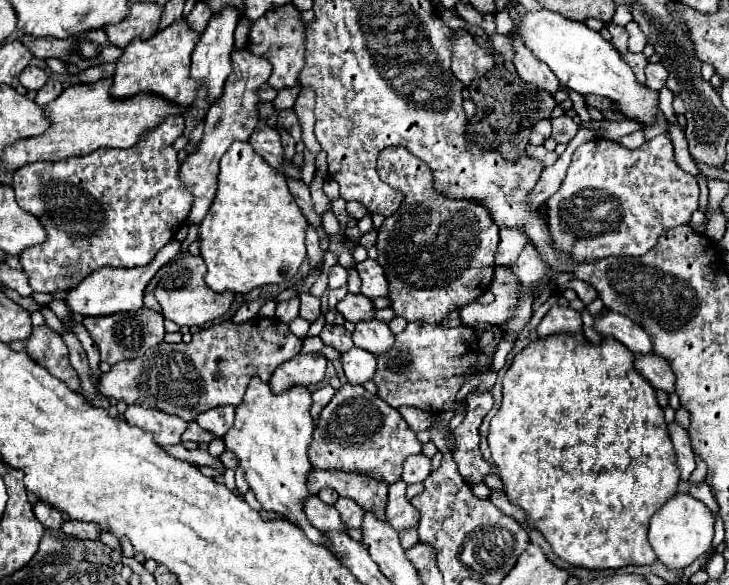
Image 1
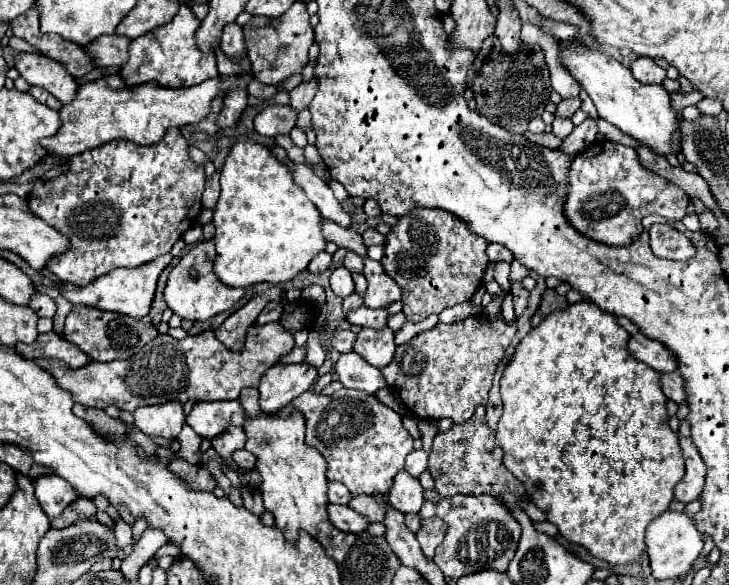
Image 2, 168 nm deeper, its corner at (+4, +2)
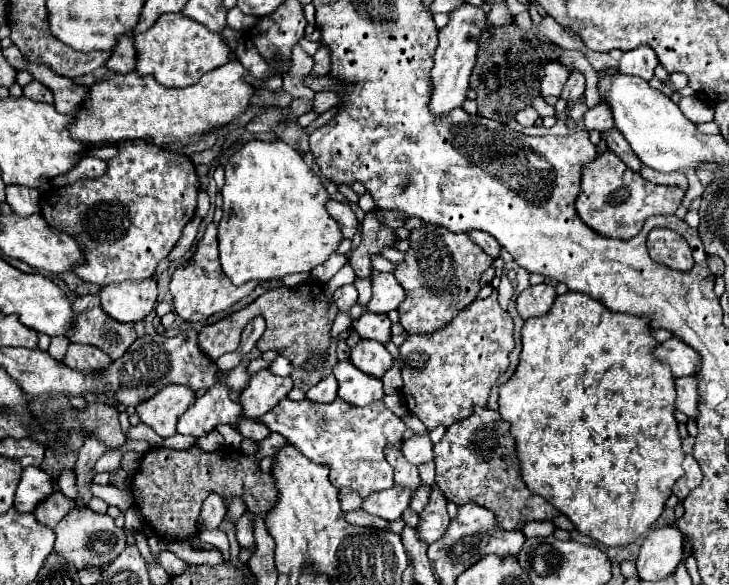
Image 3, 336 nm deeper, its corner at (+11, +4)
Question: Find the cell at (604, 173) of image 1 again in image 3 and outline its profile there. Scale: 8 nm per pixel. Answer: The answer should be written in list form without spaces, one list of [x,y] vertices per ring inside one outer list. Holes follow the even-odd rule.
[[[606,151],[582,167],[582,181],[574,207],[580,219],[598,235],[612,239],[632,239],[642,229],[646,217],[676,213],[682,197],[684,191],[680,187],[650,183],[640,173],[626,167],[614,151]]]

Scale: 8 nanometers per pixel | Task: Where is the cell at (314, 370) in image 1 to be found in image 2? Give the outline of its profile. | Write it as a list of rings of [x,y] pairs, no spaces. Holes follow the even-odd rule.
[[[307,363],[273,365],[267,369],[259,383],[259,405],[265,413],[275,413],[291,403],[299,393],[311,389],[317,379],[317,369]]]

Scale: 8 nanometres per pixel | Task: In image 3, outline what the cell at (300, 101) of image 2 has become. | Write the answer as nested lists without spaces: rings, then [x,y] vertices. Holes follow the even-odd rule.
[[[320,47],[314,55],[314,67],[310,75],[328,75],[328,71],[330,71],[330,55],[326,47]]]

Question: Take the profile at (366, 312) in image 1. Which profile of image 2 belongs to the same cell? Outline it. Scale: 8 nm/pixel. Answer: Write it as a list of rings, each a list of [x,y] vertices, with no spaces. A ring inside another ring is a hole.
[[[359,307],[347,315],[347,321],[359,327],[371,327],[371,329],[383,329],[387,325],[389,311],[387,309],[367,309]]]

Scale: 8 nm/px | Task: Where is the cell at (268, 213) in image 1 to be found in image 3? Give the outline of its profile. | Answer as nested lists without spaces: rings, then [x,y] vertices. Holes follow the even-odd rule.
[[[252,139],[238,147],[238,151],[226,163],[226,183],[220,193],[224,199],[224,215],[218,225],[220,263],[224,275],[234,285],[242,285],[252,279],[268,281],[292,273],[310,273],[312,267],[324,263],[334,253],[342,239],[338,223],[328,215],[324,207],[330,195],[322,187],[320,177],[312,173],[302,155],[284,141]]]

